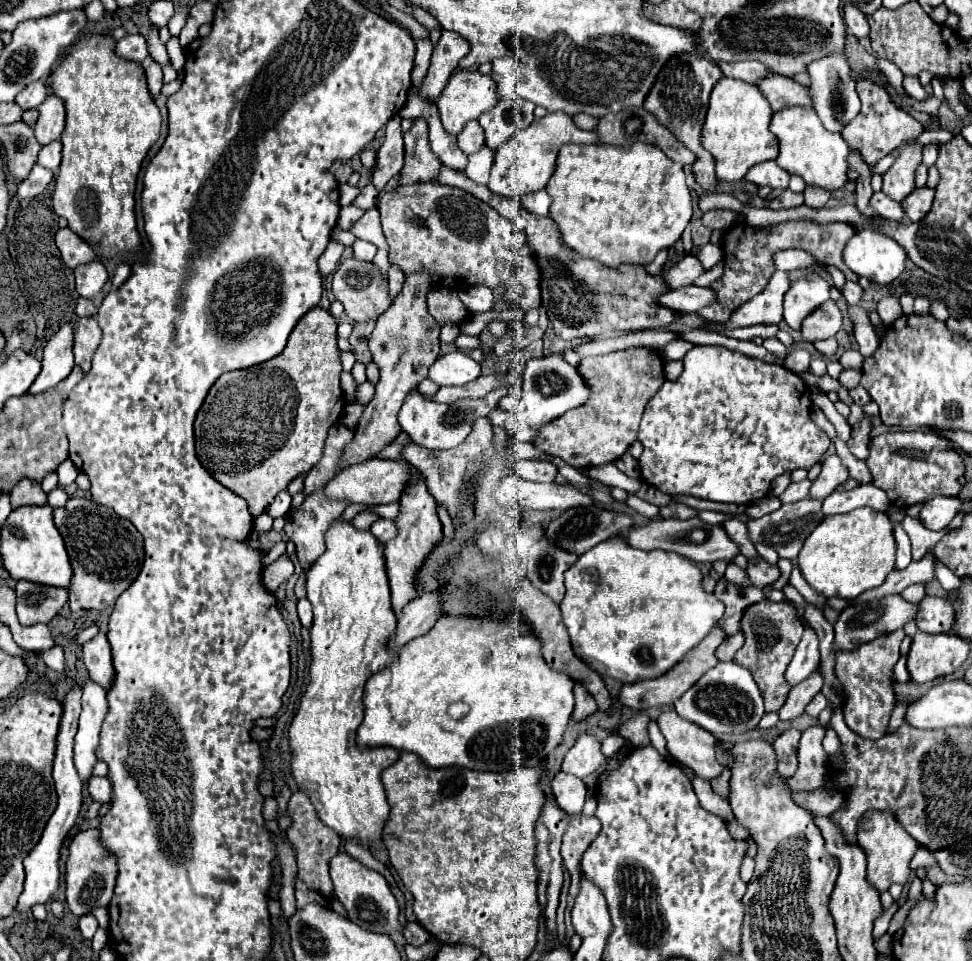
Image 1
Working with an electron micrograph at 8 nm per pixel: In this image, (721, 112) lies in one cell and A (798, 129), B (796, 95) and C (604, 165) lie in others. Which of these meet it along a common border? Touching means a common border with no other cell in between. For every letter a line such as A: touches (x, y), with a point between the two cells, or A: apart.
A: touches (778, 147)
B: touches (766, 98)
C: apart

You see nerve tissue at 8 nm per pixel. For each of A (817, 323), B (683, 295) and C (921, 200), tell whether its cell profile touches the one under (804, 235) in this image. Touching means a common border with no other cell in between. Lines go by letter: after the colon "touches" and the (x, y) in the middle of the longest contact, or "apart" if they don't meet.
A: apart
B: touches (712, 303)
C: apart

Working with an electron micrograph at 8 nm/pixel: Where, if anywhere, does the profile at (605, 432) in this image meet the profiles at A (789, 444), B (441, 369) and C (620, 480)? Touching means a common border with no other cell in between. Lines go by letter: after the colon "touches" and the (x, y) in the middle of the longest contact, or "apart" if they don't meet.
A: touches (644, 409)
B: apart
C: touches (599, 464)

